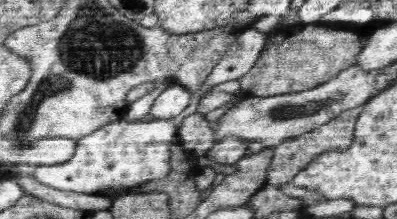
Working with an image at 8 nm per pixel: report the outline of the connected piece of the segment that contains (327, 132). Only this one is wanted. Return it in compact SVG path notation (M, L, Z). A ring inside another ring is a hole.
M364 104L346 110L340 116L330 120L330 122L318 126L319 128L301 136L286 139L273 147L274 156L272 156L270 168L266 172L267 184L279 188L282 184L289 183L318 153L327 150L346 150L346 148L350 148L350 144L352 144L354 139L355 124L363 106Z

